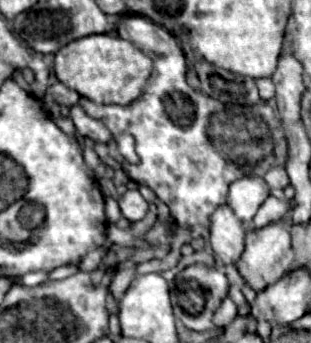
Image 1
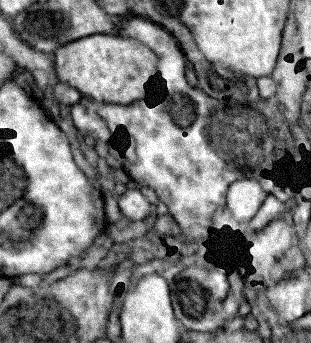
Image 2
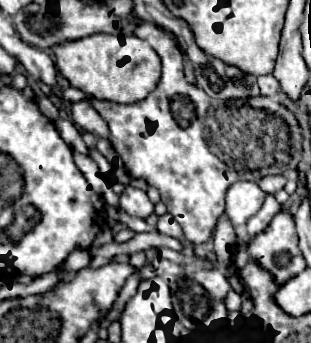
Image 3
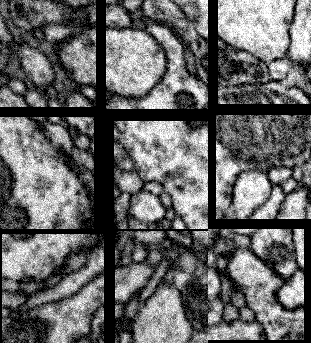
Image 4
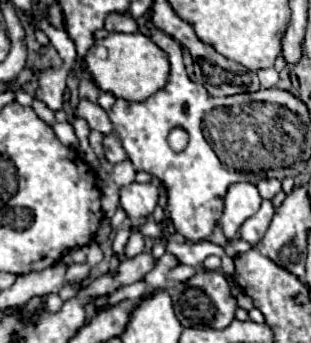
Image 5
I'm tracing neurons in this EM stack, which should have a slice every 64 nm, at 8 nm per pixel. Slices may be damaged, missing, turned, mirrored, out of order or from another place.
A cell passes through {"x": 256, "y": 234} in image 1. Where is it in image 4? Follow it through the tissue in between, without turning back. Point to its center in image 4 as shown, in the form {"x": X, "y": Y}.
{"x": 273, "y": 242}

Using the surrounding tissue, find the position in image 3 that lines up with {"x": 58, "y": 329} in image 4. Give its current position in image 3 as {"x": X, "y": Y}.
{"x": 57, "y": 324}

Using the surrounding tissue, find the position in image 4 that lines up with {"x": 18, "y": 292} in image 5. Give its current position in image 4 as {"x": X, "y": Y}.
{"x": 19, "y": 297}

